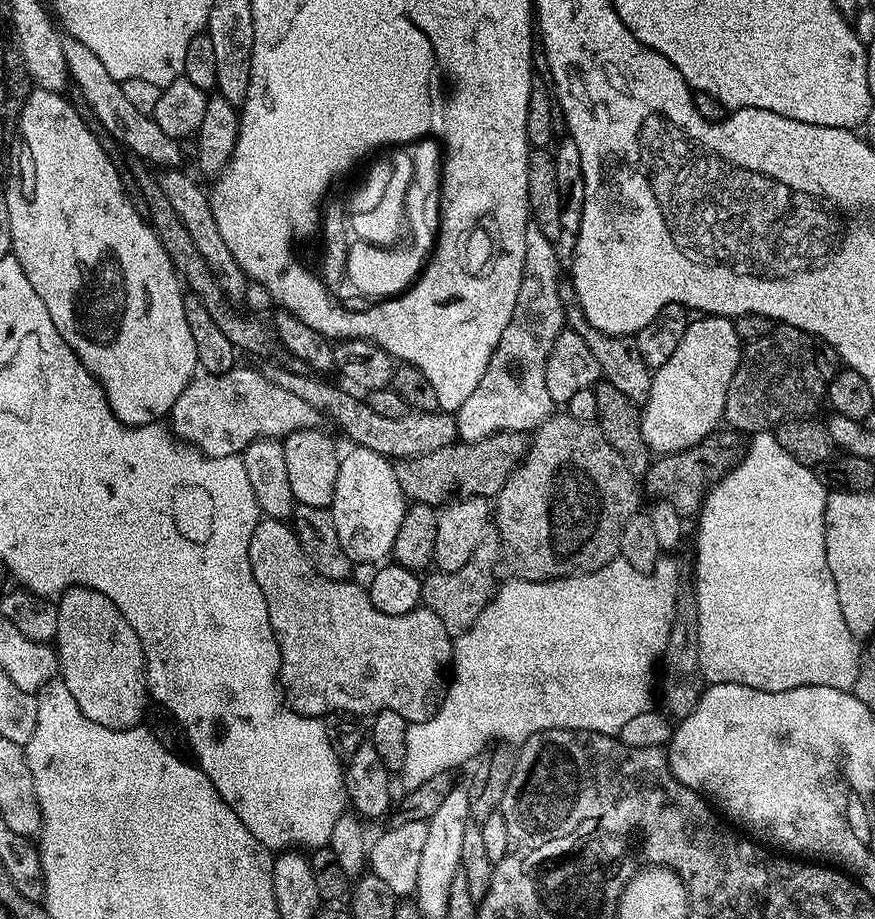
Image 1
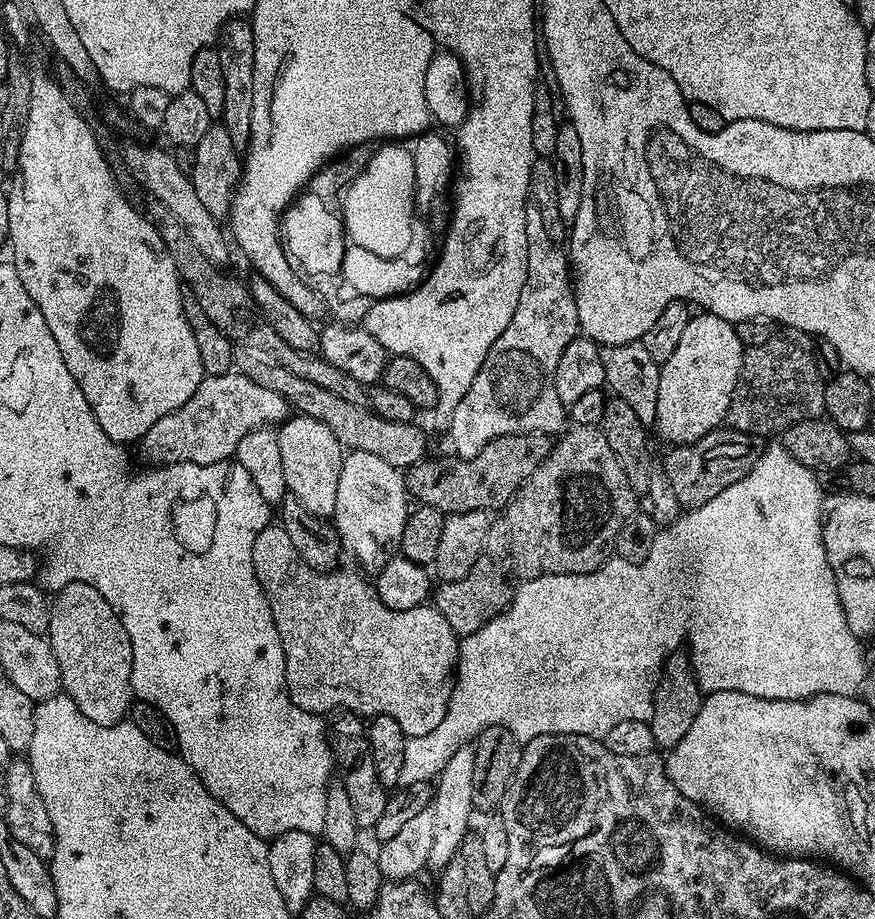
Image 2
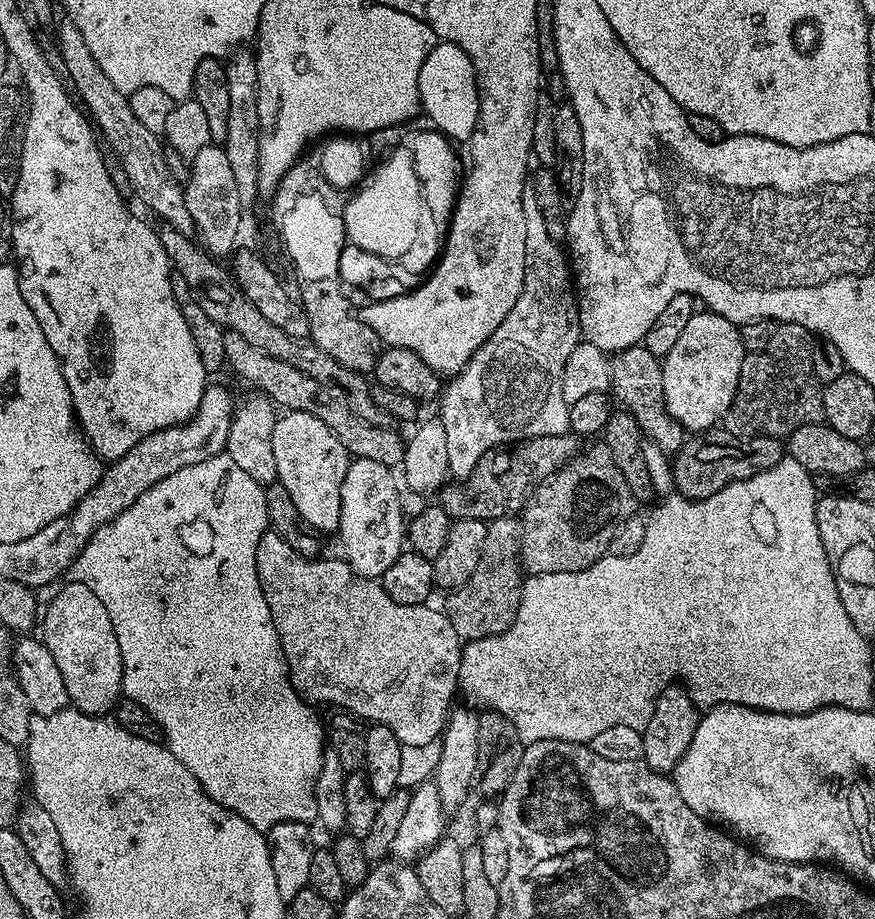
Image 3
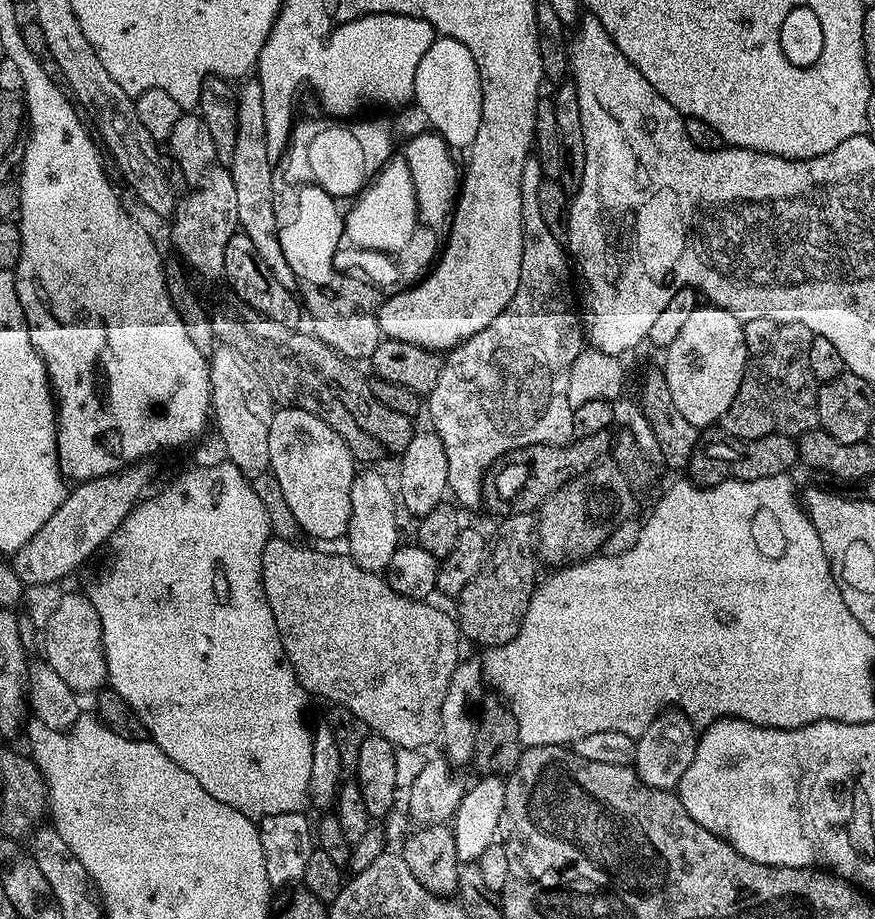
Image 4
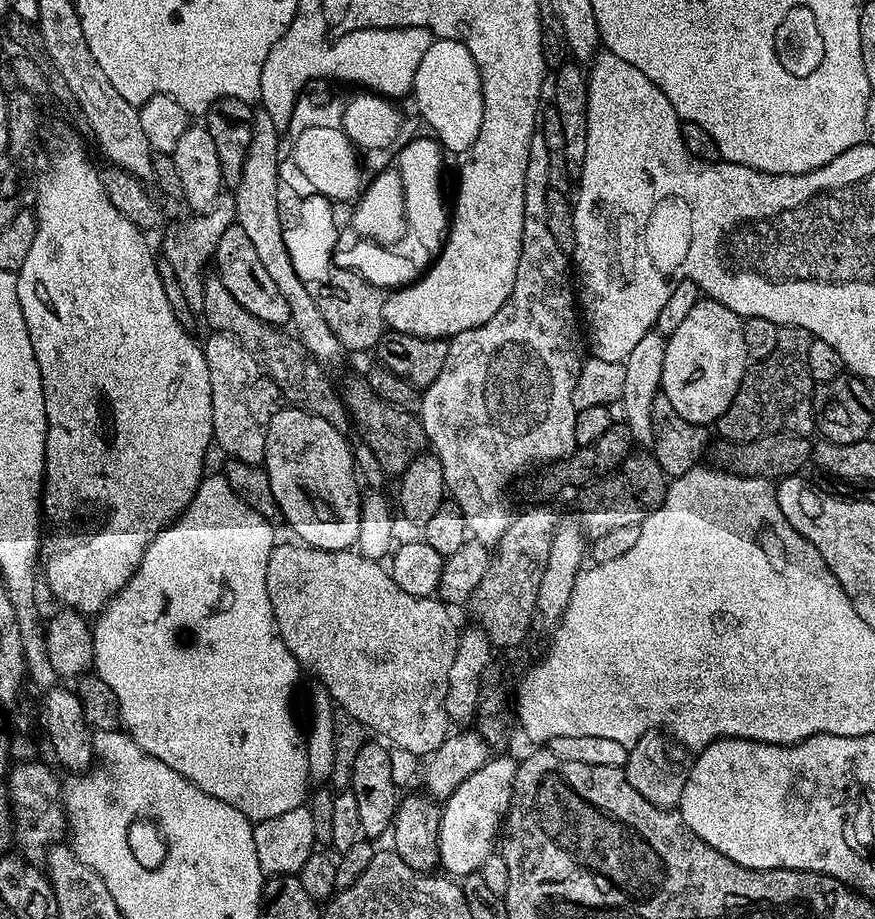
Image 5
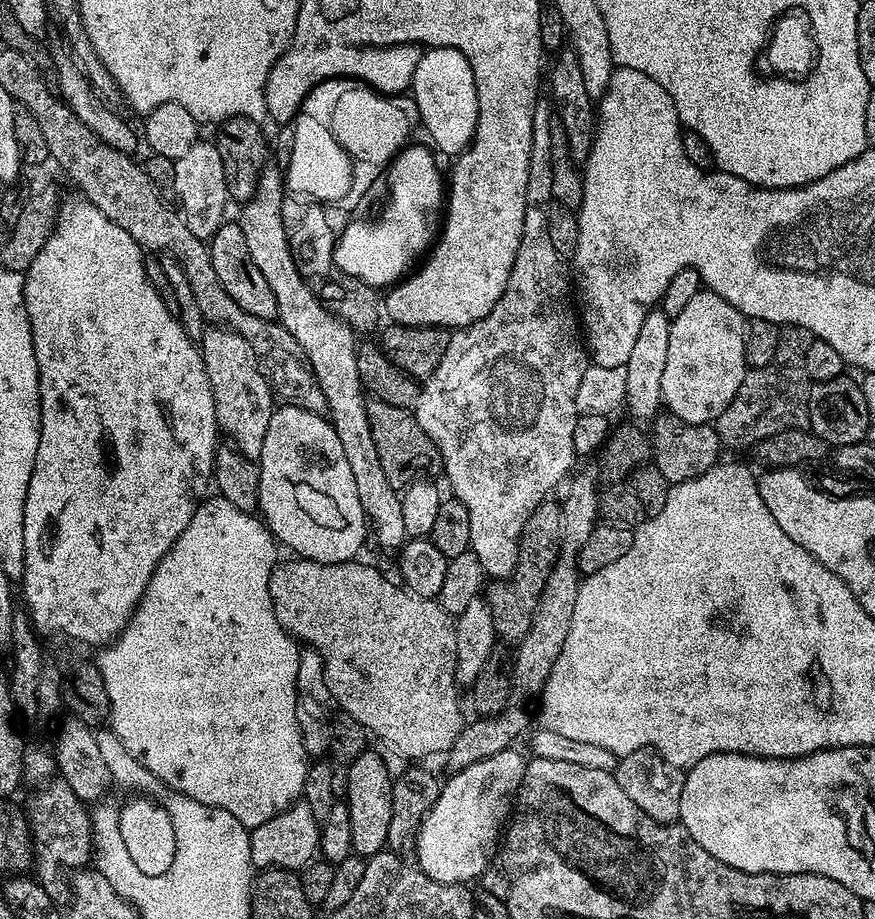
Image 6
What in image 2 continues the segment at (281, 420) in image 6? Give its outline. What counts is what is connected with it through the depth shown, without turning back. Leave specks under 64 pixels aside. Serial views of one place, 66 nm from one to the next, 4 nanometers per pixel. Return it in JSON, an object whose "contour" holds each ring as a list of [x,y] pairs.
{"contour":[[[293,415],[279,425],[278,450],[282,450],[282,470],[286,470],[286,486],[290,495],[298,498],[310,514],[332,518],[346,452],[338,438],[330,434],[330,426],[322,426],[322,422],[309,416]]]}

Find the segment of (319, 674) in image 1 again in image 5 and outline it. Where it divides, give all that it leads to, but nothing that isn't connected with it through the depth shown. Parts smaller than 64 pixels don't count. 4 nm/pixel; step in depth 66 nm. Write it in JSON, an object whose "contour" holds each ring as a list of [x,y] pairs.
{"contour":[[[291,542],[292,544],[277,543],[270,554],[270,562],[266,566],[266,590],[270,594],[270,606],[274,610],[274,618],[278,622],[278,630],[282,642],[294,654],[294,658],[299,662],[301,669],[305,673],[316,672],[319,683],[327,690],[328,695],[343,711],[354,714],[358,722],[362,722],[369,733],[376,732],[389,745],[410,750],[417,758],[427,758],[442,746],[444,739],[450,735],[450,721],[446,714],[446,690],[448,689],[448,675],[450,666],[454,662],[456,653],[456,641],[458,639],[458,627],[452,621],[449,605],[439,598],[431,596],[415,596],[406,594],[398,582],[394,582],[391,571],[383,563],[370,560],[356,550],[346,552],[331,552],[330,550],[318,550],[310,548],[306,544]]]}

